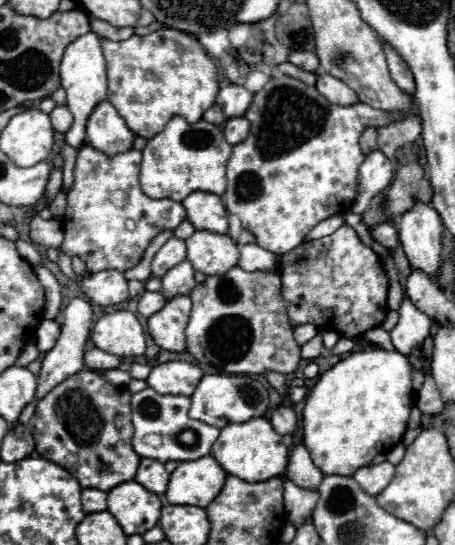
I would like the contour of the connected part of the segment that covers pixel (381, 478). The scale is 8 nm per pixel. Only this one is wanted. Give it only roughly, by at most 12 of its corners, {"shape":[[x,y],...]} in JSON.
{"shape":[[390,462],[356,470],[360,488],[376,496],[394,478]]}

